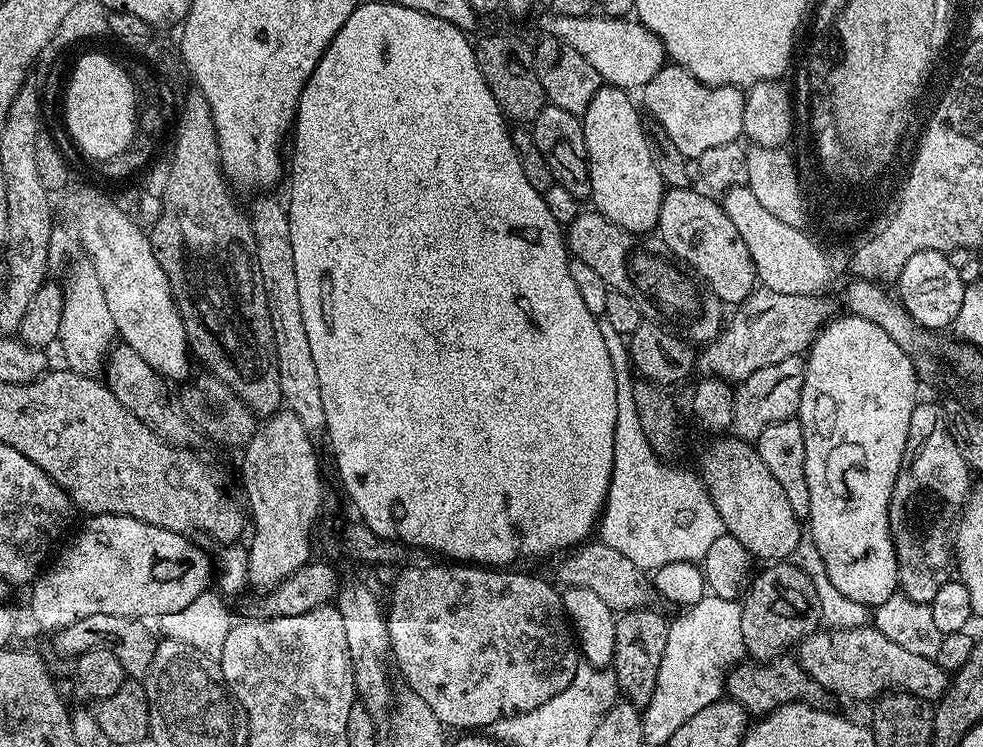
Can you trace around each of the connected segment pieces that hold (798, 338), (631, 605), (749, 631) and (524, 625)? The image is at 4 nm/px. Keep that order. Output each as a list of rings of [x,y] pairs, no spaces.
[[[757,287],[743,304],[735,309],[732,321],[725,323],[720,329],[720,335],[715,340],[703,345],[702,351],[696,357],[695,371],[701,372],[704,378],[716,377],[725,382],[739,382],[750,378],[758,370],[766,366],[774,366],[774,362],[782,362],[786,358],[803,357],[816,340],[817,334],[825,323],[833,319],[831,295],[821,294],[807,296],[806,294],[778,294],[778,290]]]
[[[585,542],[563,557],[565,560],[556,568],[556,576],[561,580],[561,585],[592,591],[598,598],[602,598],[602,602],[606,602],[606,606],[610,606],[614,614],[652,608],[657,603],[658,593],[653,581],[644,577],[647,576],[645,569],[634,566],[630,558],[618,554],[618,550],[606,546],[603,542],[592,543]]]
[[[772,562],[765,568],[768,568],[765,572],[757,571],[753,575],[741,603],[745,653],[756,662],[771,662],[783,657],[791,644],[791,648],[799,645],[817,631],[823,618],[816,581],[799,565],[795,562]]]
[[[430,562],[424,568],[410,568],[405,567],[403,571],[396,577],[395,584],[391,585],[390,594],[392,592],[392,601],[387,601],[386,615],[388,617],[388,633],[390,634],[390,656],[396,664],[400,667],[400,672],[404,675],[404,680],[407,687],[414,694],[418,694],[418,698],[422,698],[422,702],[426,702],[426,706],[430,706],[430,710],[434,710],[434,714],[441,722],[449,729],[452,728],[464,728],[460,730],[484,730],[488,724],[496,722],[502,719],[504,716],[520,715],[526,711],[532,711],[535,707],[542,706],[544,702],[549,702],[550,698],[554,698],[555,695],[561,694],[568,686],[570,686],[571,679],[574,678],[575,668],[578,663],[578,648],[574,643],[573,633],[570,631],[570,625],[567,616],[564,614],[564,601],[559,591],[555,592],[550,585],[544,580],[539,580],[536,576],[526,576],[520,572],[518,574],[512,572],[514,570],[497,570],[492,566],[471,566],[466,562],[440,562],[444,564],[436,564],[436,562]]]

